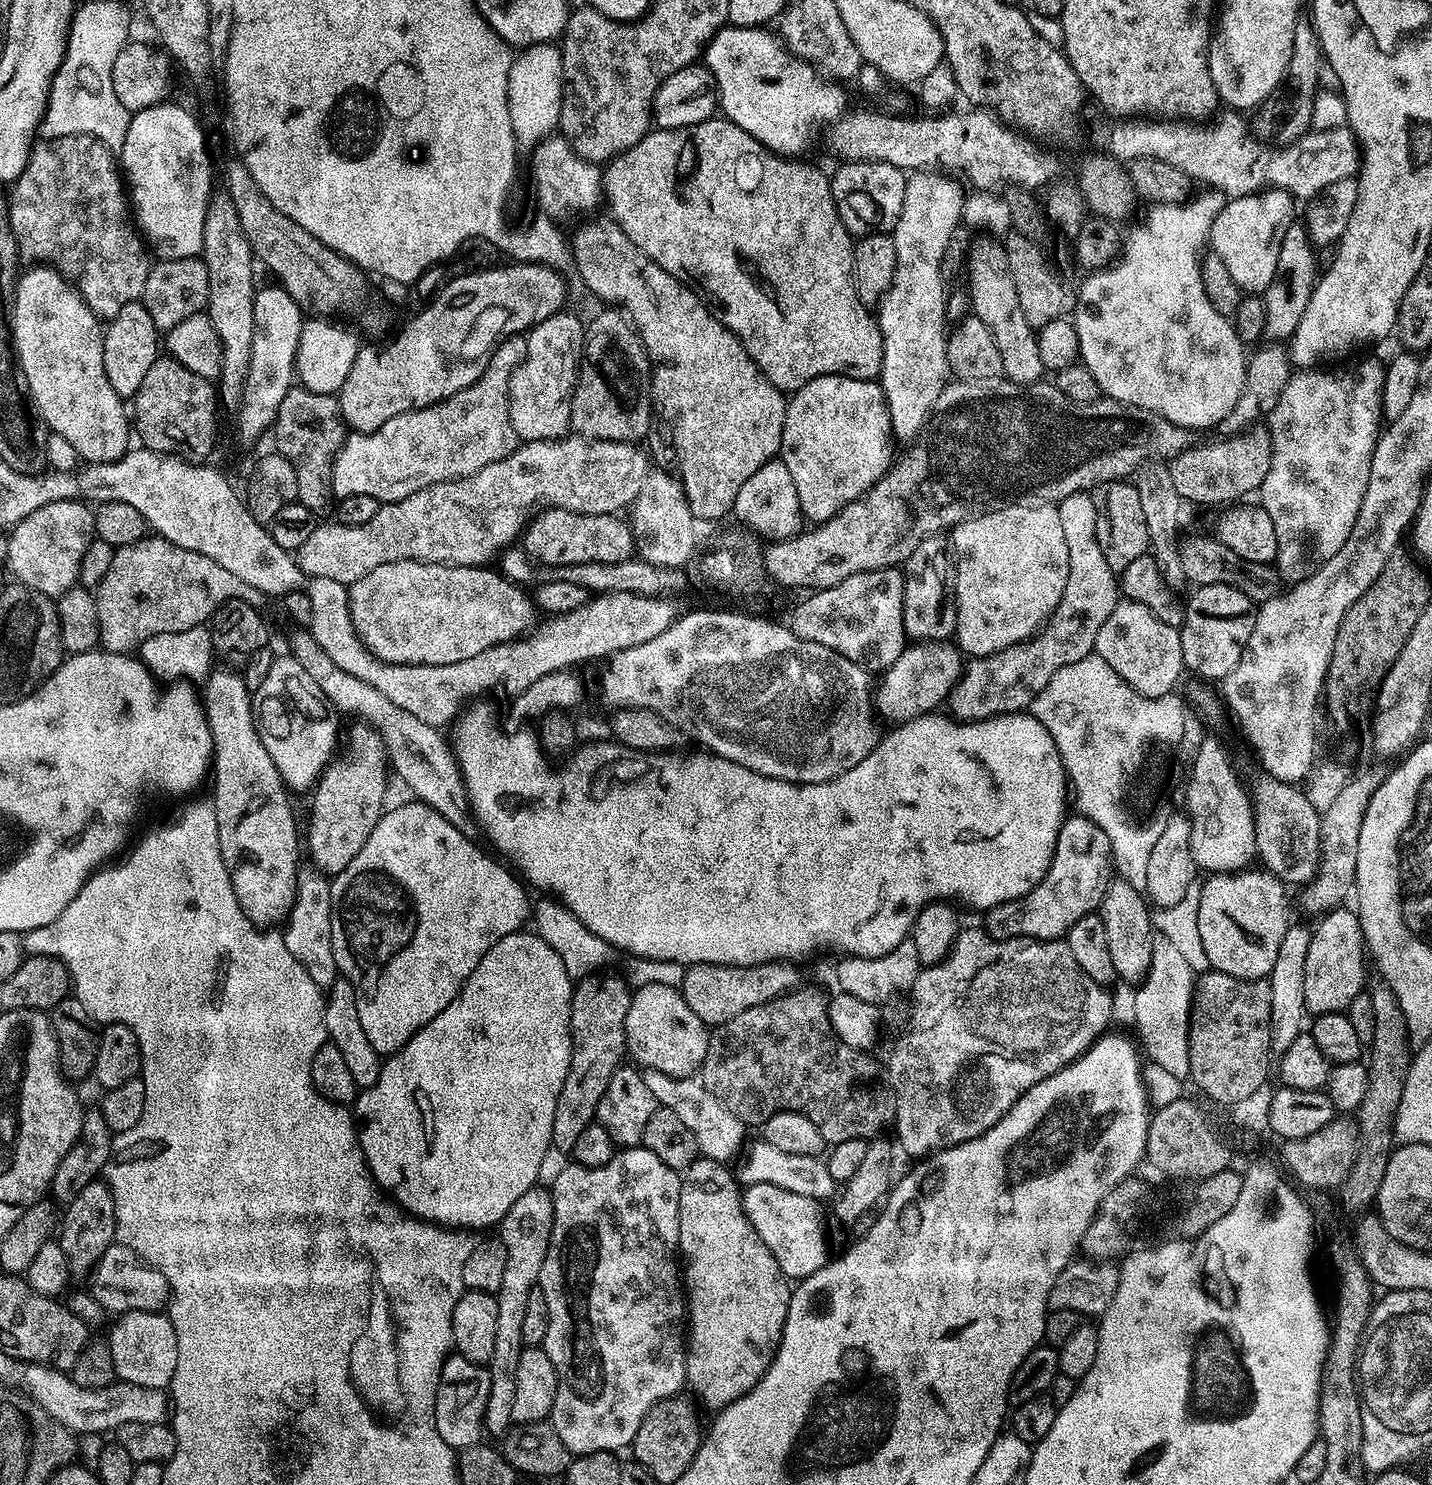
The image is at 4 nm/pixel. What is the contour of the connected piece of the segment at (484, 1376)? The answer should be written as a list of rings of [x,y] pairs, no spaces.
[[[459,1354],[449,1355],[440,1371],[440,1389],[436,1395],[436,1425],[442,1438],[454,1450],[477,1447],[480,1435],[485,1435],[484,1412],[492,1385],[492,1373],[487,1367],[472,1364]]]

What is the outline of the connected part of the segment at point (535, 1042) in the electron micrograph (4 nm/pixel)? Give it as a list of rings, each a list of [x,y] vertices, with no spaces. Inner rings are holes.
[[[521,930],[502,938],[478,962],[478,966],[464,983],[459,996],[453,1000],[438,1018],[434,1018],[424,1028],[418,1029],[410,1042],[399,1052],[389,1055],[383,1061],[381,1076],[373,1088],[365,1088],[356,1097],[355,1115],[359,1120],[358,1135],[364,1158],[372,1169],[372,1177],[381,1189],[394,1194],[396,1202],[409,1213],[441,1226],[451,1226],[456,1230],[473,1230],[499,1225],[504,1215],[532,1188],[537,1187],[540,1167],[544,1164],[552,1148],[552,1131],[558,1098],[564,1089],[568,1071],[572,1065],[574,1047],[574,1025],[572,1022],[572,984],[574,978],[566,970],[562,958],[540,936],[532,930]]]

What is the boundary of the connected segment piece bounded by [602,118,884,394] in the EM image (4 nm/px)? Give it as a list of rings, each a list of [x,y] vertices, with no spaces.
[[[713,118],[685,128],[649,130],[628,152],[610,161],[602,172],[602,188],[606,193],[607,203],[608,200],[612,203],[611,215],[626,234],[626,238],[630,238],[630,242],[641,248],[654,263],[662,266],[666,274],[697,289],[705,288],[708,291],[707,303],[716,317],[740,339],[750,358],[760,367],[760,373],[785,394],[796,392],[802,386],[806,386],[806,382],[819,376],[849,376],[855,380],[876,380],[884,361],[884,339],[880,321],[873,313],[872,316],[868,313],[871,312],[869,305],[863,304],[856,293],[856,279],[852,277],[854,237],[846,230],[834,206],[829,177],[824,177],[822,169],[815,168],[812,164],[803,164],[796,159],[800,158],[785,158],[772,152],[758,143],[746,130],[737,126],[733,120]]]

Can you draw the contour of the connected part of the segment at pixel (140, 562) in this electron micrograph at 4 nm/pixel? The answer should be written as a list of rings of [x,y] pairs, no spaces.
[[[149,534],[143,540],[123,544],[113,551],[110,570],[106,570],[106,578],[102,578],[95,589],[94,599],[98,640],[103,651],[128,654],[158,634],[185,632],[207,625],[221,608],[233,602],[260,606],[265,602],[266,596],[254,586],[242,582],[241,578],[226,570],[225,566],[214,562],[212,558],[195,553],[194,550],[183,549],[159,534]]]

